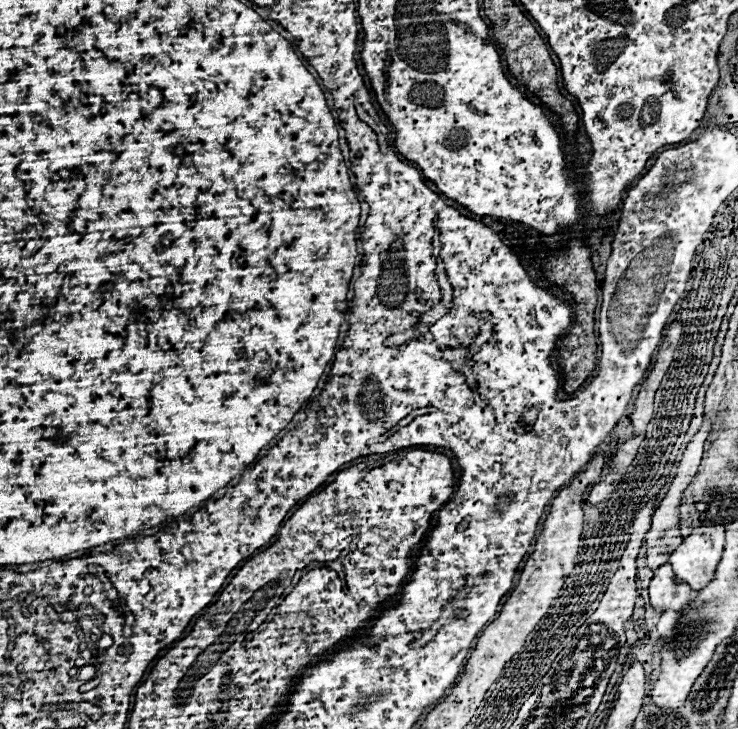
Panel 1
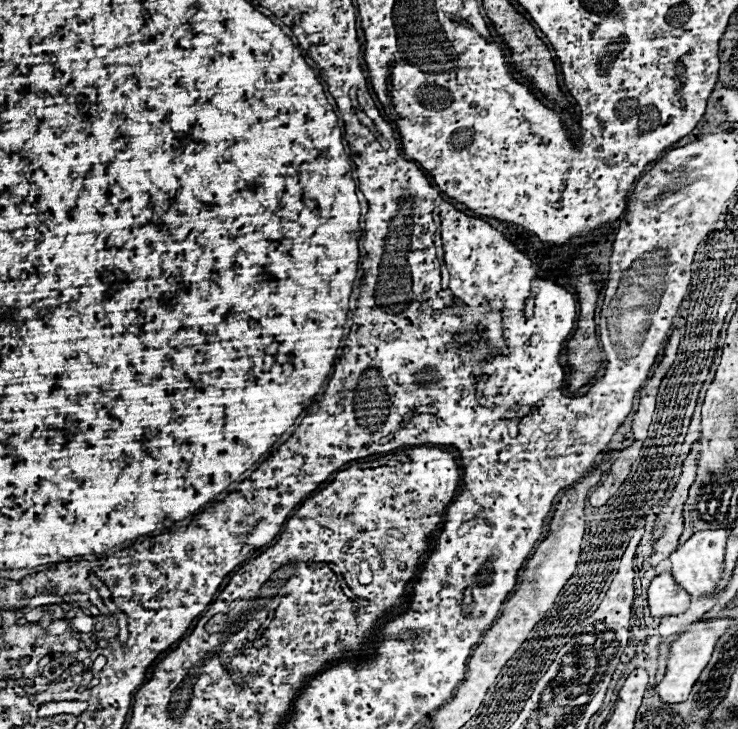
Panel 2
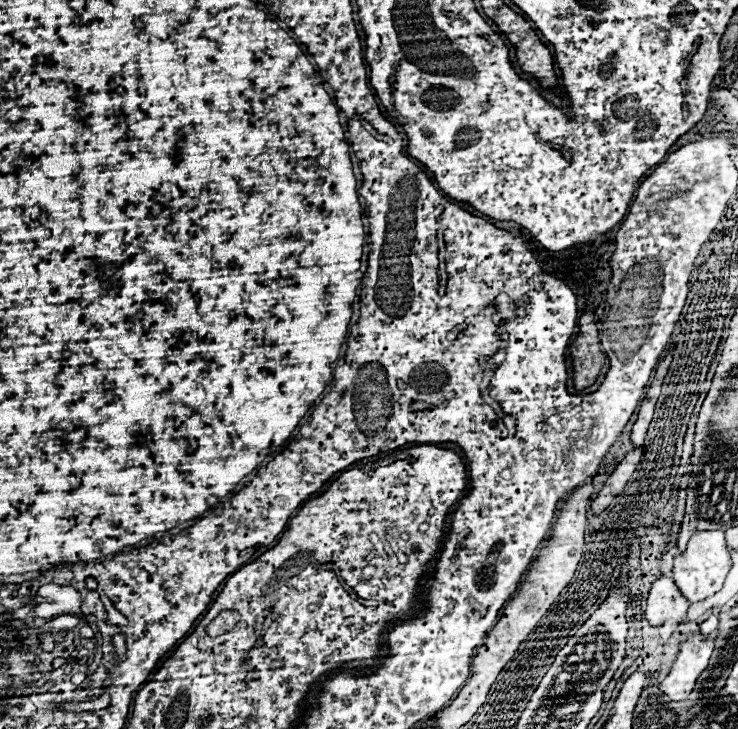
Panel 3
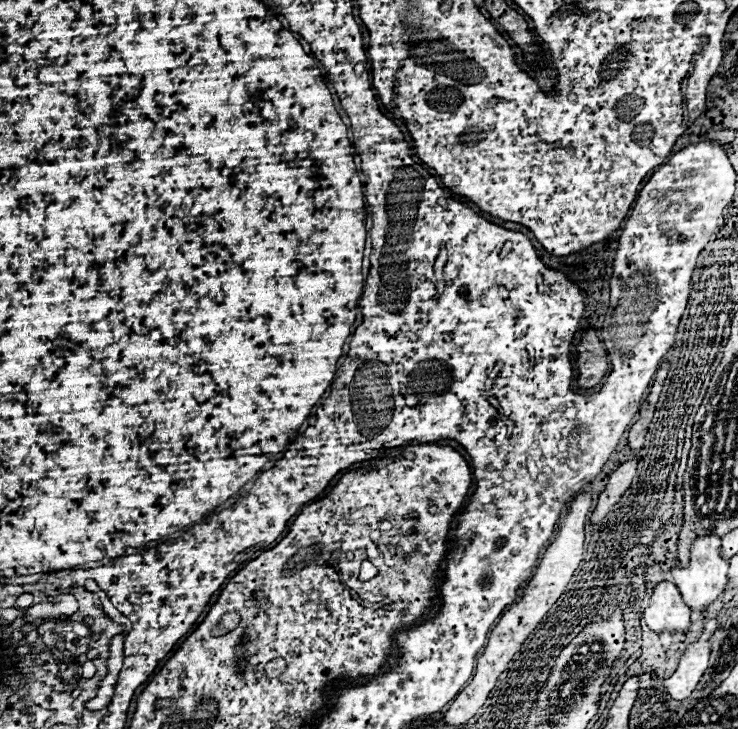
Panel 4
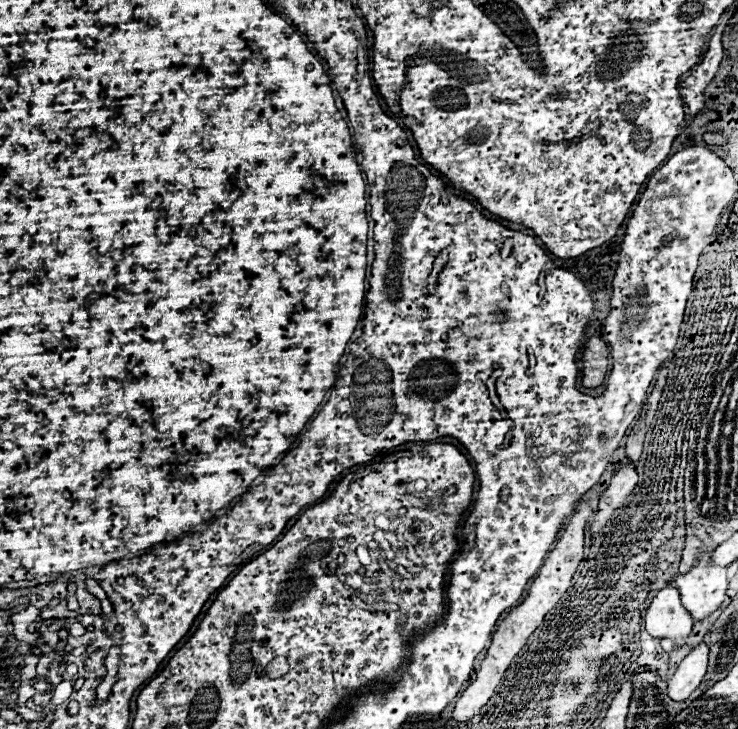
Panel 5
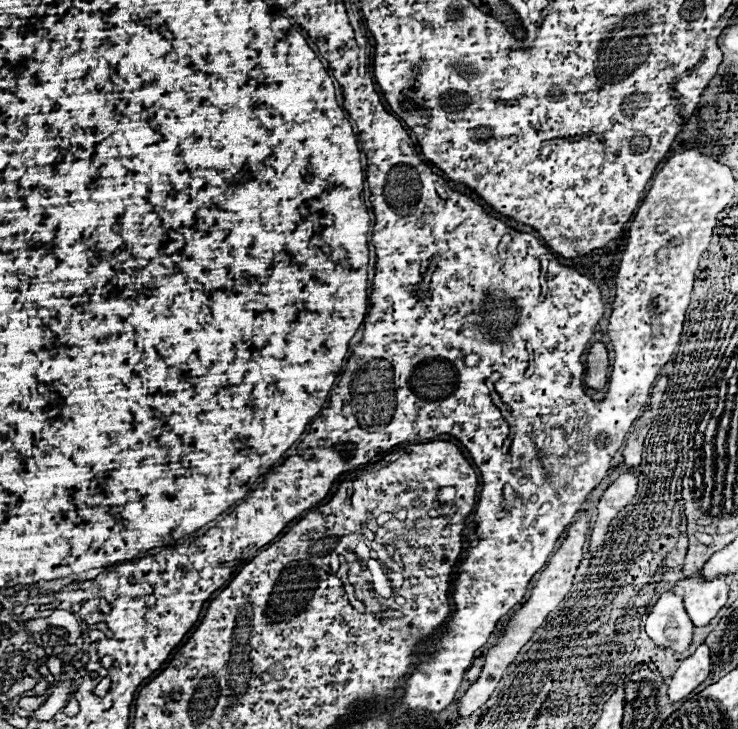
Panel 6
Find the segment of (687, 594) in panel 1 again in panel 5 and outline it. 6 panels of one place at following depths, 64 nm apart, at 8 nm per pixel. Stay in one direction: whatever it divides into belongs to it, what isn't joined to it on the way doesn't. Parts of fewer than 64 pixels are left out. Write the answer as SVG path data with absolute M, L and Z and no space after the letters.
M666 586L656 592L652 604L644 614L646 630L654 638L670 638L674 644L684 644L692 632L692 616L680 602L680 594L674 586Z

